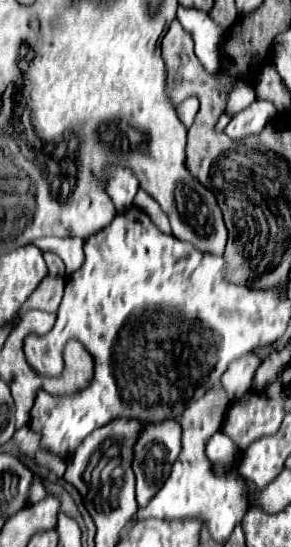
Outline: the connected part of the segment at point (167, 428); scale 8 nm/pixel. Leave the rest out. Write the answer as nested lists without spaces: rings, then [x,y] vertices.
[[[170,419],[170,421],[162,421],[156,425],[148,425],[136,447],[134,447],[134,473],[136,473],[136,501],[140,507],[146,507],[150,503],[150,499],[156,495],[156,491],[160,491],[160,487],[166,483],[174,461],[180,455],[180,437],[182,437],[182,429],[180,423]]]

